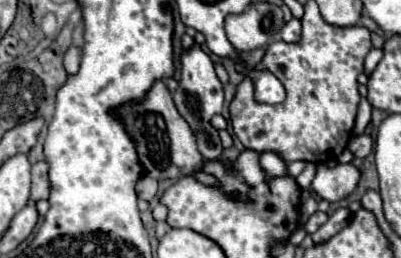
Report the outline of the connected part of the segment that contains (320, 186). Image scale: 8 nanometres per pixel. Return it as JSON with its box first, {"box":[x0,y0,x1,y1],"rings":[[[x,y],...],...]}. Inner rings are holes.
{"box":[311,163,361,201],"rings":[[[337,163],[337,167],[329,169],[325,165],[317,165],[317,175],[311,183],[311,189],[327,201],[341,201],[349,197],[361,181],[361,171],[353,163]]]}

